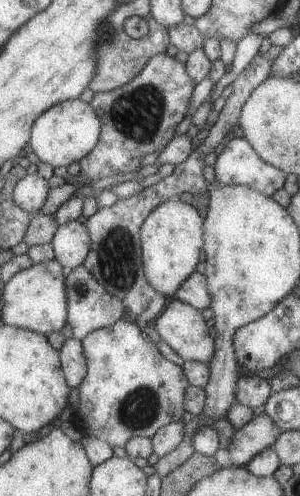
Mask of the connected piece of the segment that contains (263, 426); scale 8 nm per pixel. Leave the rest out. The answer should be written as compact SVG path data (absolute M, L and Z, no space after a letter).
M267 414L255 416L244 427L235 431L229 446L230 460L234 466L246 466L264 449L273 448L281 430Z

